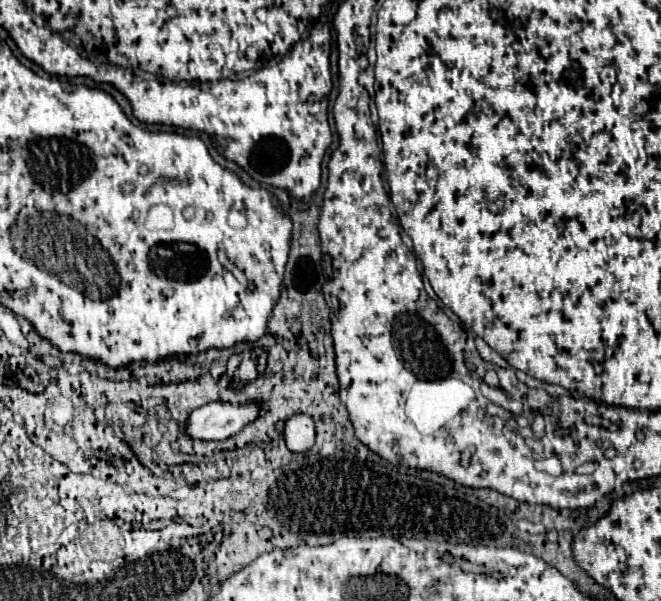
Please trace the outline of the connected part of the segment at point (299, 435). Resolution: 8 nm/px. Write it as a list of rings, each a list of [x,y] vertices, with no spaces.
[[[295,414],[293,418],[287,420],[285,424],[285,442],[291,452],[305,452],[315,444],[315,424],[311,416],[305,414]]]

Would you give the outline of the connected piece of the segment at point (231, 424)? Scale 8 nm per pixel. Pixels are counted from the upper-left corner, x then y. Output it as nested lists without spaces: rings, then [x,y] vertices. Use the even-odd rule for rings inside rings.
[[[211,402],[189,414],[185,434],[195,440],[225,440],[257,416],[259,408],[255,404],[233,406],[227,402]]]

